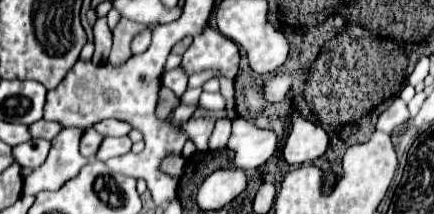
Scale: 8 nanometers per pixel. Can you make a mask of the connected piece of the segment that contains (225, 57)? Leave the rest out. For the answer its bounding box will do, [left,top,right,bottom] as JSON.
[182,23,240,79]

